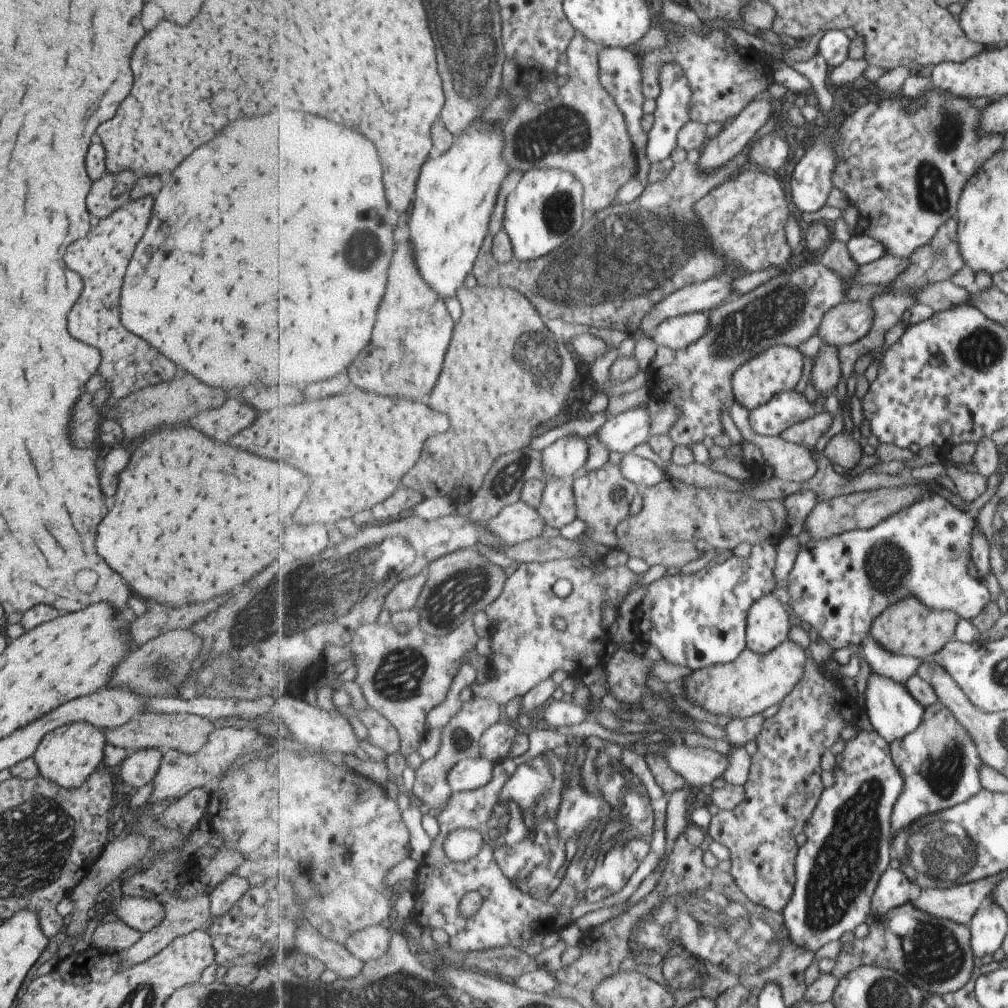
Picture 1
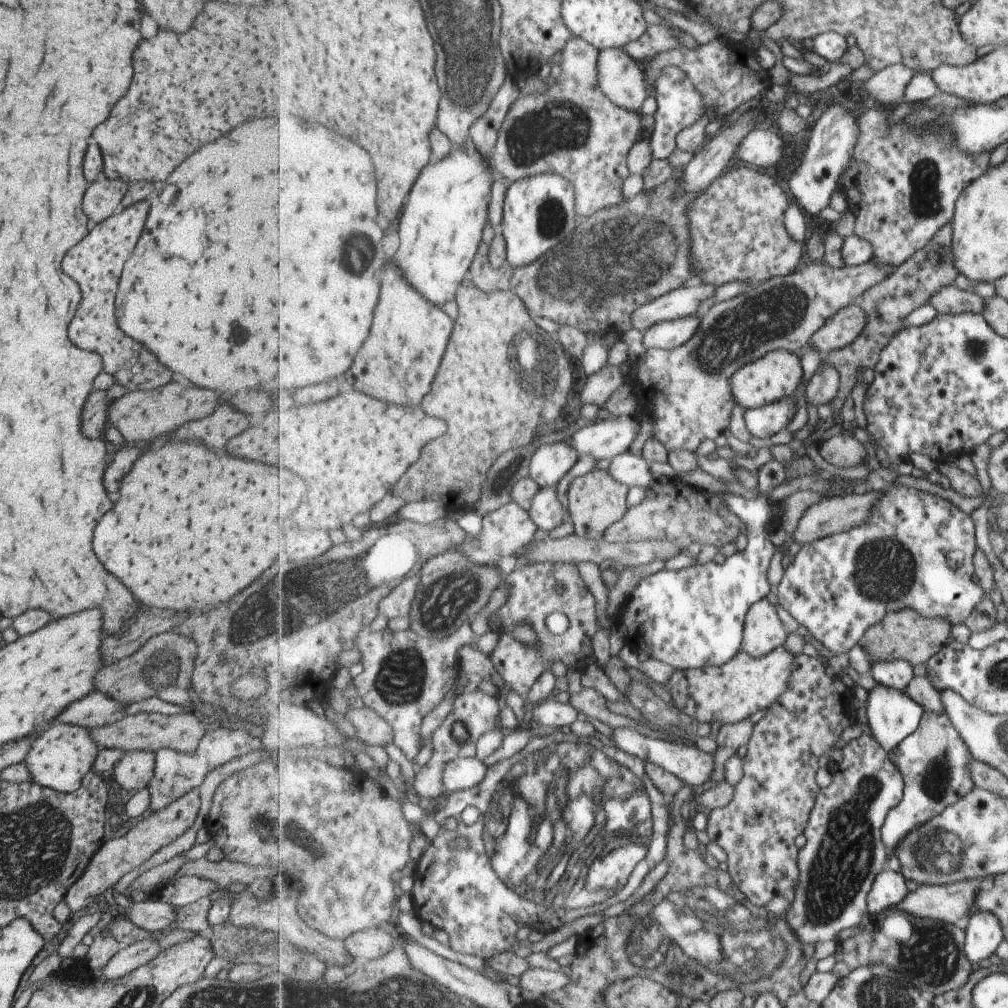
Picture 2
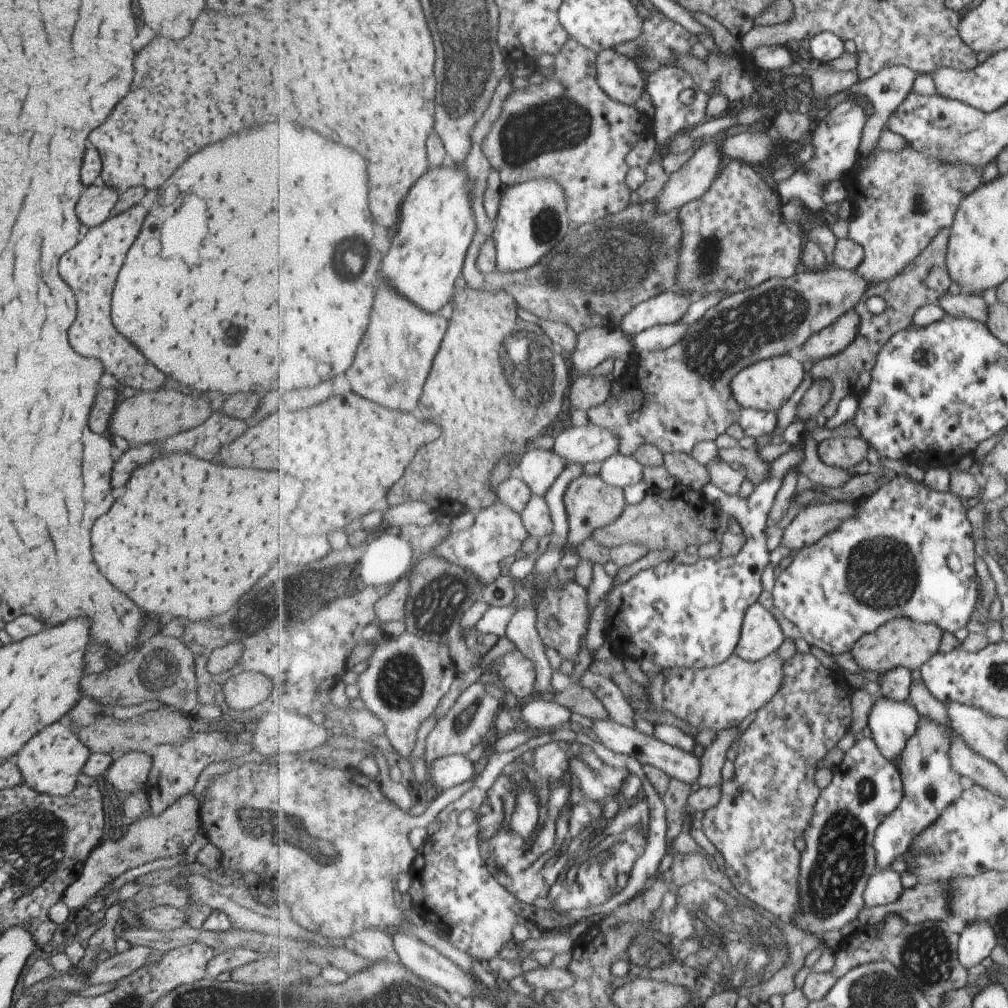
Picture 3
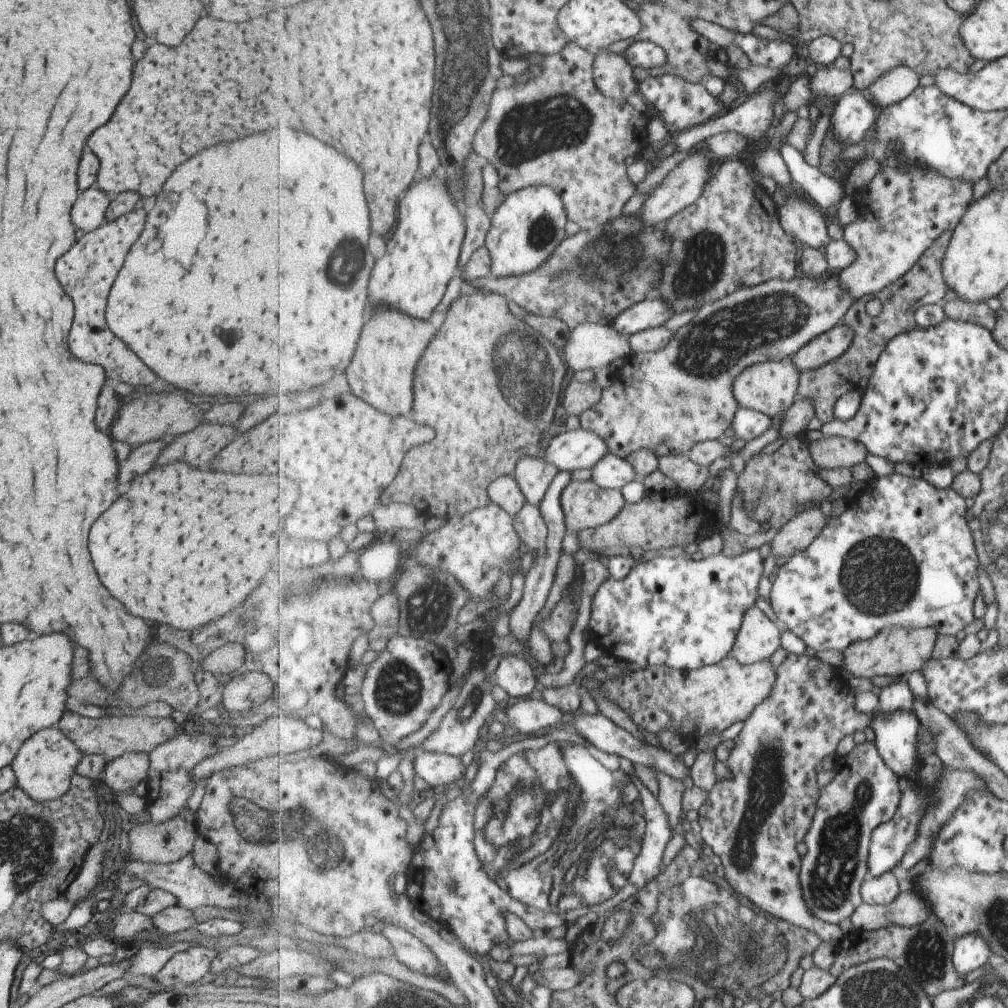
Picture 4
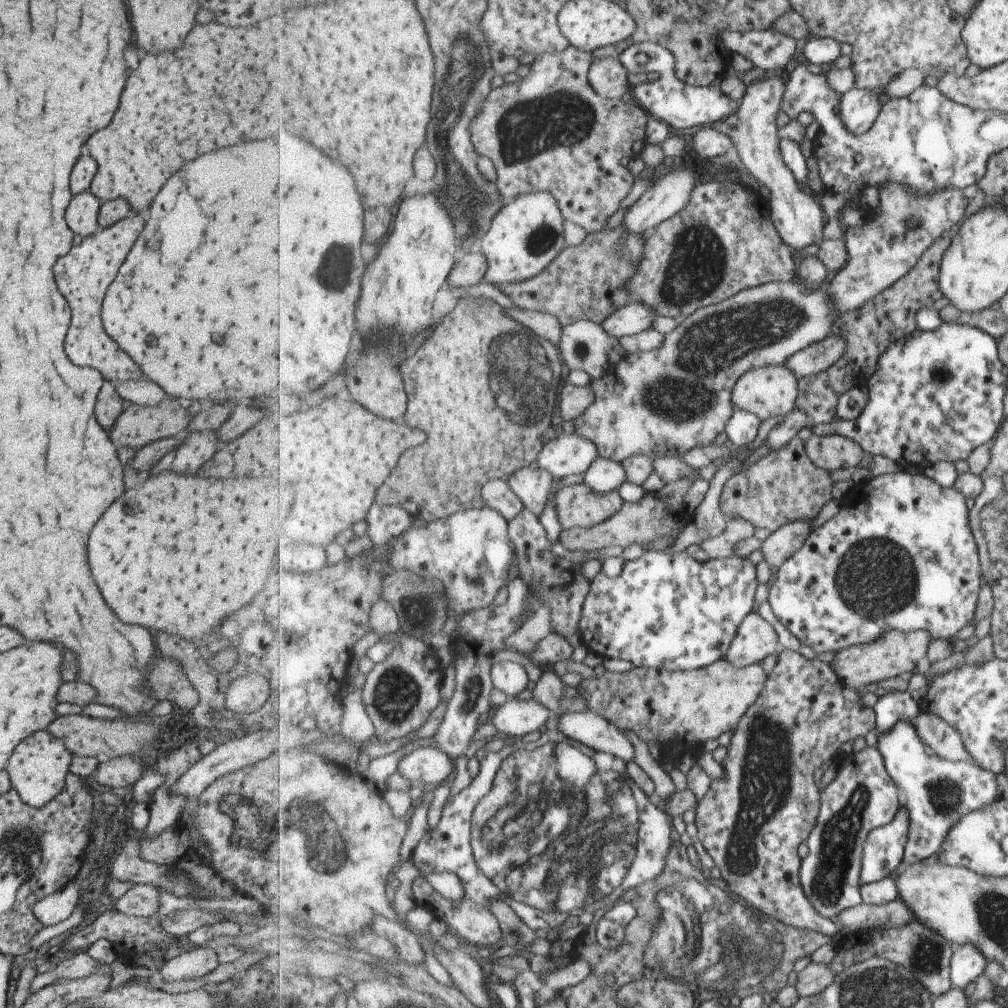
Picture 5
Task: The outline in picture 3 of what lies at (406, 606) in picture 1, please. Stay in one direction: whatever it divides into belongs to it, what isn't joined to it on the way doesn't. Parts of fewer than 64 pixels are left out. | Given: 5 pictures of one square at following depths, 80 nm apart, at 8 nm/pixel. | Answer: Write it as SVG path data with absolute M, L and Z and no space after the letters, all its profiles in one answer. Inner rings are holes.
M406 574L394 583L394 587L391 592L387 593L387 596L378 600L376 615L381 624L393 623L405 618L405 606L410 597L410 590L411 581Z

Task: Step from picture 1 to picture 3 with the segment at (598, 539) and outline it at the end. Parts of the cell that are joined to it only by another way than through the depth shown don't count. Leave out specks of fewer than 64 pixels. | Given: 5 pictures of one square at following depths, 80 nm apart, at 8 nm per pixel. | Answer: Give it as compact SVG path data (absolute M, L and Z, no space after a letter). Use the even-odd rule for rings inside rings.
M599 473L594 475L581 475L569 486L565 495L565 502L570 522L570 533L565 554L558 566L557 574L561 584L573 580L577 574L579 556L576 548L585 540L594 536L594 532L614 523L626 510L626 492L624 488L609 484Z

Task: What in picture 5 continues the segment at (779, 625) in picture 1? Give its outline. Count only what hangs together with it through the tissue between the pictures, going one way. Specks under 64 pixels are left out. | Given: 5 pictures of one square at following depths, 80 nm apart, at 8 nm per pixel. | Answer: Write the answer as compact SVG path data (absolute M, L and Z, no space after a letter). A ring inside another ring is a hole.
M751 611L739 627L726 659L736 668L762 663L768 656L779 652L779 636L773 624L769 624L757 611Z

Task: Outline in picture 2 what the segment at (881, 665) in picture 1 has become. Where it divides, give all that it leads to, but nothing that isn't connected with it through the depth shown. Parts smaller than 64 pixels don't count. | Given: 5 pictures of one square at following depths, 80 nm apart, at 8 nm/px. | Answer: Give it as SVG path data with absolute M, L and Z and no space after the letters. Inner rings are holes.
M873 660L870 674L877 683L904 693L918 675L917 669L907 660L893 660L893 662L875 662Z

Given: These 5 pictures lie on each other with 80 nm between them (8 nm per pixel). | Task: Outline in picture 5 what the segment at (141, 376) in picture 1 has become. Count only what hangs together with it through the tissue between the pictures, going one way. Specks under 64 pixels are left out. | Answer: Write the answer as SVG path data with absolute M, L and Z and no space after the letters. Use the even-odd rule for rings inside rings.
M139 214L122 218L115 224L83 238L79 244L75 244L65 256L61 256L53 264L55 284L71 308L71 324L69 324L69 330L67 330L65 342L63 342L63 350L75 366L91 366L91 368L99 370L101 376L112 384L139 380L143 376L139 366L103 332L101 320L99 320L103 294L105 294L107 286L113 282L117 268L125 260L131 244L137 240L141 228L143 228L143 220Z

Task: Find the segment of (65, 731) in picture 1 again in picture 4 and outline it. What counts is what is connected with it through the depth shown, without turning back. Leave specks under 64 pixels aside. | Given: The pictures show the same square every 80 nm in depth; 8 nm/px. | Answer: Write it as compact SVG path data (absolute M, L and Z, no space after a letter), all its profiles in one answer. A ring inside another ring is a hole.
M55 725L37 731L20 744L19 750L10 761L19 787L31 800L39 803L59 798L70 785L70 778L83 756L70 738Z

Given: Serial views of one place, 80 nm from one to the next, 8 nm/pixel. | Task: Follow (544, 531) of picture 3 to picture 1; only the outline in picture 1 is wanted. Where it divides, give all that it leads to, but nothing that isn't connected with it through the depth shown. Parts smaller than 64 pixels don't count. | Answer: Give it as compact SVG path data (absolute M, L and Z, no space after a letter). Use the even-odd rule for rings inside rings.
M549 480L537 512L545 518L545 524L560 529L577 519L577 502L571 480Z

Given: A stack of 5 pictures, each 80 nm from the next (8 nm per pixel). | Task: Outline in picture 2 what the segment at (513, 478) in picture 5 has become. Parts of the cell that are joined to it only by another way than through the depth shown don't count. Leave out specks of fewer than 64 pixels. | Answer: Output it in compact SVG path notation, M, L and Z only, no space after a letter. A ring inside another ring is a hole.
M565 440L541 445L531 458L529 477L535 480L535 484L539 484L539 488L555 487L577 464L579 457L577 450Z

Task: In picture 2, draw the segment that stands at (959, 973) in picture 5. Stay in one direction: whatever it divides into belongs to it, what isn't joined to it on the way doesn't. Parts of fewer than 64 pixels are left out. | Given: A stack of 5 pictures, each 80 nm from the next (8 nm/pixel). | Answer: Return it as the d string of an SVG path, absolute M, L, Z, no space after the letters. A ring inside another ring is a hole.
M973 912L963 932L963 953L970 964L988 959L1003 939L999 920L991 912Z

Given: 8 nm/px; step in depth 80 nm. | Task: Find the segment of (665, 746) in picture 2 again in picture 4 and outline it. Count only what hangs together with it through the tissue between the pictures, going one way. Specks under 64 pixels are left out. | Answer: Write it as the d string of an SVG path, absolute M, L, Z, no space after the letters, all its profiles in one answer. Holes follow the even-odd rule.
M599 712L594 715L578 715L571 721L573 727L585 740L593 743L598 749L609 754L617 754L621 757L627 757L632 760L635 765L647 765L653 767L657 771L664 772L666 775L676 779L685 780L692 773L692 767L685 764L685 760L681 755L675 755L669 750L665 750L660 745L654 746L647 743L643 739L637 738L632 732L626 728L619 726L614 720Z

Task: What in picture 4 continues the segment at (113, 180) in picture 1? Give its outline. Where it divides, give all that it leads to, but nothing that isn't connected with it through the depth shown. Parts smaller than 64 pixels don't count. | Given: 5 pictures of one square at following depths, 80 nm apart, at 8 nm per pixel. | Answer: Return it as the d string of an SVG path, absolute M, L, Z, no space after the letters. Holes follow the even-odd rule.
M87 188L75 198L75 204L71 208L71 222L75 228L89 232L101 225L103 214L109 206L109 198L99 192L97 188Z

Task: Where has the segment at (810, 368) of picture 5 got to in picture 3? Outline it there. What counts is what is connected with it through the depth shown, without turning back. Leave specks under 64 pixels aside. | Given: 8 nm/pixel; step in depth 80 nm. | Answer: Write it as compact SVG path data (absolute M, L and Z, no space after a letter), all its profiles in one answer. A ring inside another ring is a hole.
M851 309L833 324L816 332L805 344L808 362L815 364L822 358L838 355L856 338L862 324L862 316Z

